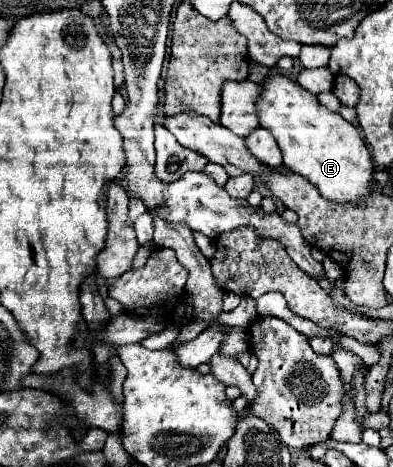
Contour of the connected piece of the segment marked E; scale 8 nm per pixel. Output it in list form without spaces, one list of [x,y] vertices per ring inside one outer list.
[[[272,75],[264,81],[262,97],[258,99],[260,123],[268,129],[284,155],[284,165],[312,181],[320,195],[334,203],[362,205],[374,193],[374,163],[358,129],[338,113],[322,107],[310,91],[282,75]]]

